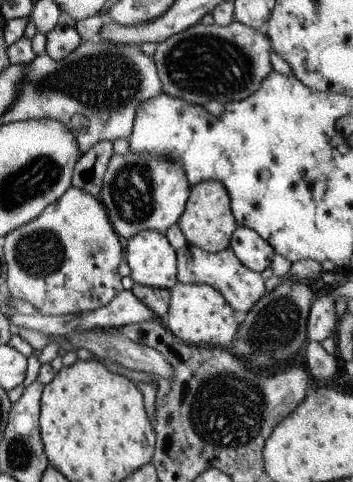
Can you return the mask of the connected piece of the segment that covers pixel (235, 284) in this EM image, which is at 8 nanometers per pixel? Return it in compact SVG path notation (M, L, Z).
M186 242L175 251L175 269L176 278L182 284L207 284L215 288L239 316L248 312L266 293L260 273L246 268L229 247L211 253Z

